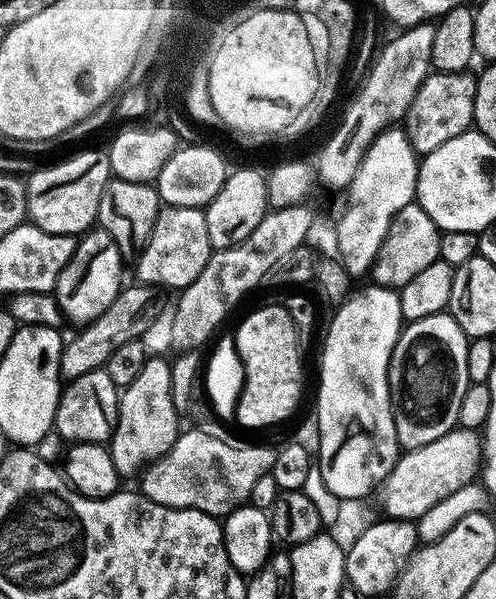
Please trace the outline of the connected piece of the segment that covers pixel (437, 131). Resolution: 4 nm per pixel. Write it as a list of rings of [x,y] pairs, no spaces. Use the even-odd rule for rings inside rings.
[[[459,70],[432,72],[417,88],[406,125],[406,137],[417,155],[434,152],[434,148],[454,140],[454,136],[464,134],[473,125],[476,78],[469,74]]]

